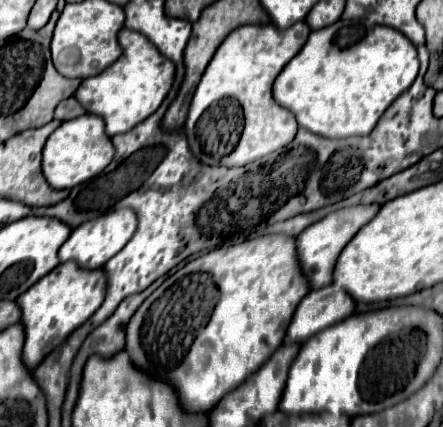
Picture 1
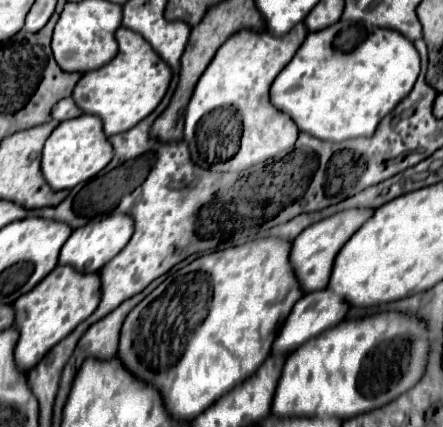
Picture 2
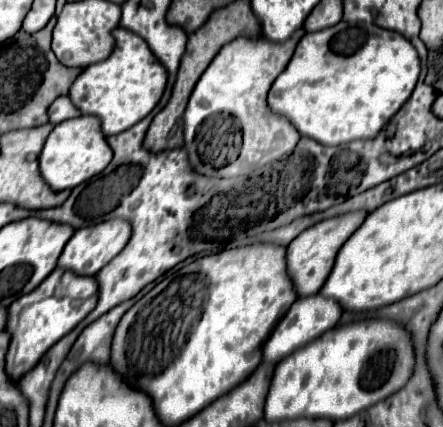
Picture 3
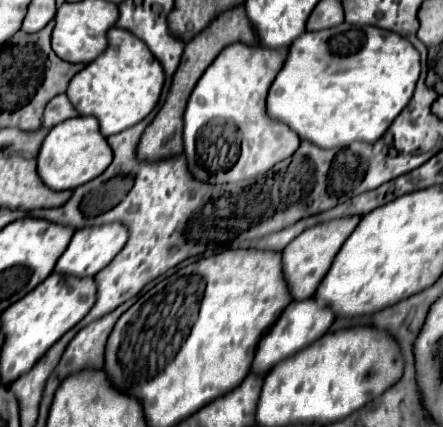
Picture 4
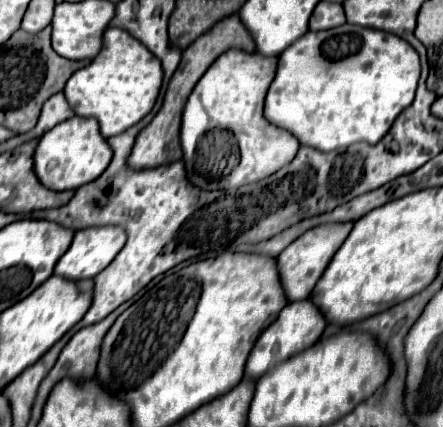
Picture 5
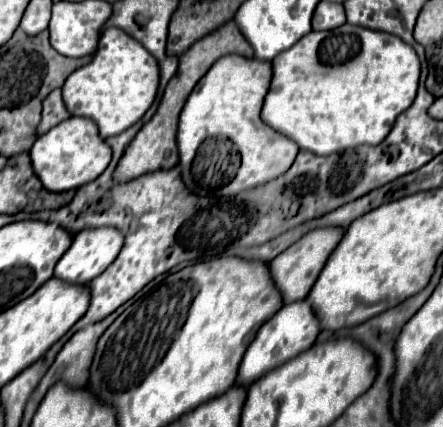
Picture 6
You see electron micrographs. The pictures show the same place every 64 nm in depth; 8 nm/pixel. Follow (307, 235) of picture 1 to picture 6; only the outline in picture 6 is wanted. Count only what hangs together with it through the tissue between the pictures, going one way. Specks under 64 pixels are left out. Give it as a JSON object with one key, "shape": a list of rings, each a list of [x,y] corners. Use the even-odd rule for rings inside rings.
{"shape":[[[316,228],[318,232],[332,232],[332,234],[310,234],[302,236],[296,244],[292,244],[290,248],[286,248],[280,256],[276,256],[276,260],[270,262],[272,268],[272,278],[278,286],[278,290],[282,292],[284,304],[288,302],[296,302],[296,300],[304,300],[310,292],[310,288],[314,286],[320,270],[324,268],[328,256],[332,254],[332,250],[338,246],[338,242],[344,236],[344,228]]]}

